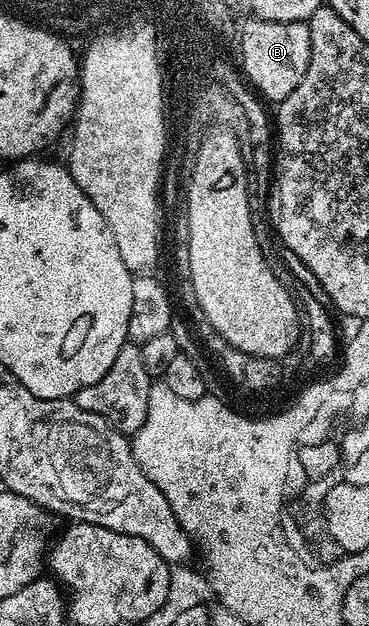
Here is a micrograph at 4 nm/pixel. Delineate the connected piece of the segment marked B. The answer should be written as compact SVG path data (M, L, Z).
M256 16L250 19L241 30L240 69L248 85L266 103L279 104L299 88L303 72L307 72L307 64L311 60L311 32L304 21L276 22Z

